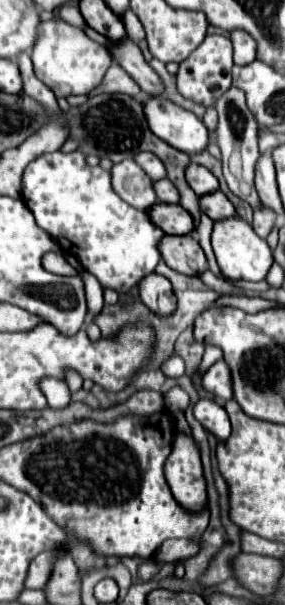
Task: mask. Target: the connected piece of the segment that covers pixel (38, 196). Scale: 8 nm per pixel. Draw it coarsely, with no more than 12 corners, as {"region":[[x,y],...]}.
{"region":[[85,153],[23,171],[37,225],[103,287],[127,293],[161,255],[207,269],[191,235],[165,235]]}

